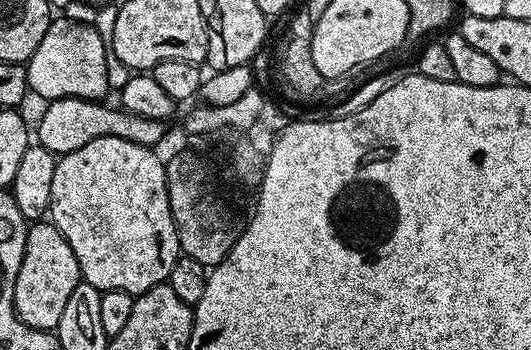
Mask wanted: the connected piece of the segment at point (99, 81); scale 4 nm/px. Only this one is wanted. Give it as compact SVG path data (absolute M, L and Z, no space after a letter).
M55 17L41 39L40 46L27 60L27 87L29 91L40 94L46 102L59 100L60 97L99 101L110 90L107 82L107 51L105 37L101 36L97 27Z

